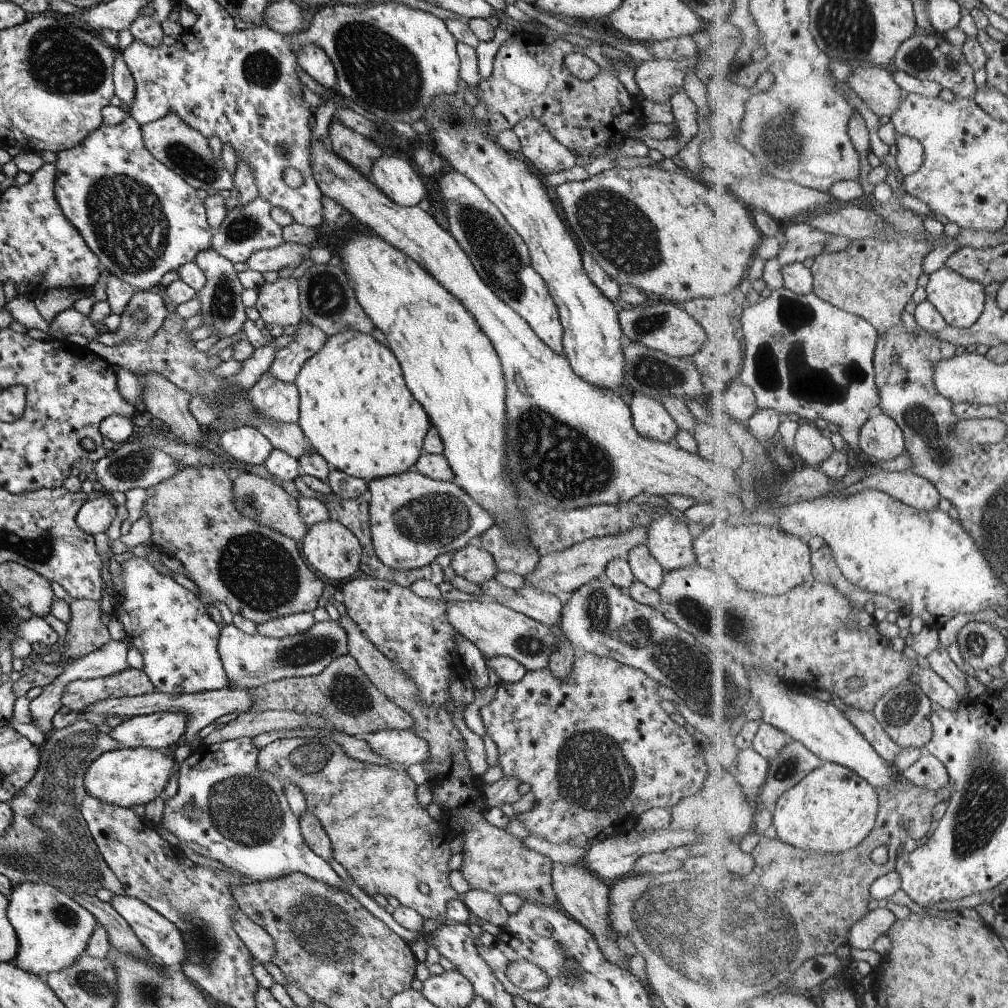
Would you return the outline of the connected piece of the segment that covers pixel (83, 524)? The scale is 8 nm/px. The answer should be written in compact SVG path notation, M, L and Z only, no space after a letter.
M108 494L90 498L75 514L75 524L81 532L92 536L96 533L105 533L116 515L116 504Z

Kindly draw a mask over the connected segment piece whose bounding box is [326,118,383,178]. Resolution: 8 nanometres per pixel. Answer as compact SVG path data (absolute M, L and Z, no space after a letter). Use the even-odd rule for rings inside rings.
M333 118L328 127L326 143L337 158L347 162L351 168L357 170L357 174L365 178L370 176L373 160L377 160L383 154L382 150L375 146L373 140L341 126Z

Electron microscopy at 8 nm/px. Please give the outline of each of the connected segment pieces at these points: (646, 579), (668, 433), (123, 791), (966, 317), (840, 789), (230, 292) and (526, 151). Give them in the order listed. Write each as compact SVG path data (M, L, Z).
M635 546L627 552L627 560L631 574L637 582L645 584L651 590L657 590L661 586L664 571L649 554L646 546Z
M637 393L631 398L628 410L633 428L641 438L649 438L653 442L674 442L678 427L659 401Z
M176 746L161 750L137 747L129 749L116 749L101 754L95 758L85 774L83 774L83 790L87 796L97 798L99 802L130 808L130 806L144 806L153 798L162 796L163 788L171 774L178 772L171 749Z
M947 268L930 275L925 290L928 300L954 327L970 328L987 308L985 286Z
M826 761L824 766L807 774L797 786L779 798L774 811L777 837L802 850L821 854L843 854L870 841L880 813L880 794L865 778L838 763Z
M211 247L197 252L195 256L197 267L205 278L205 284L201 290L197 290L196 298L199 300L199 315L202 320L198 326L211 327L211 335L231 337L241 331L242 324L246 320L243 304L239 294L244 290L239 282L238 276L233 270L232 263L219 256Z
M521 118L512 128L520 144L520 157L542 177L561 170L569 170L576 158L547 132L547 128L535 118Z

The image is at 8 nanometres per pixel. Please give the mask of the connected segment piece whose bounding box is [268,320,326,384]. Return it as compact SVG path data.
M301 320L292 336L293 340L276 352L268 369L273 378L285 384L294 384L303 362L317 350L321 350L323 342L326 342L325 334L306 320Z

